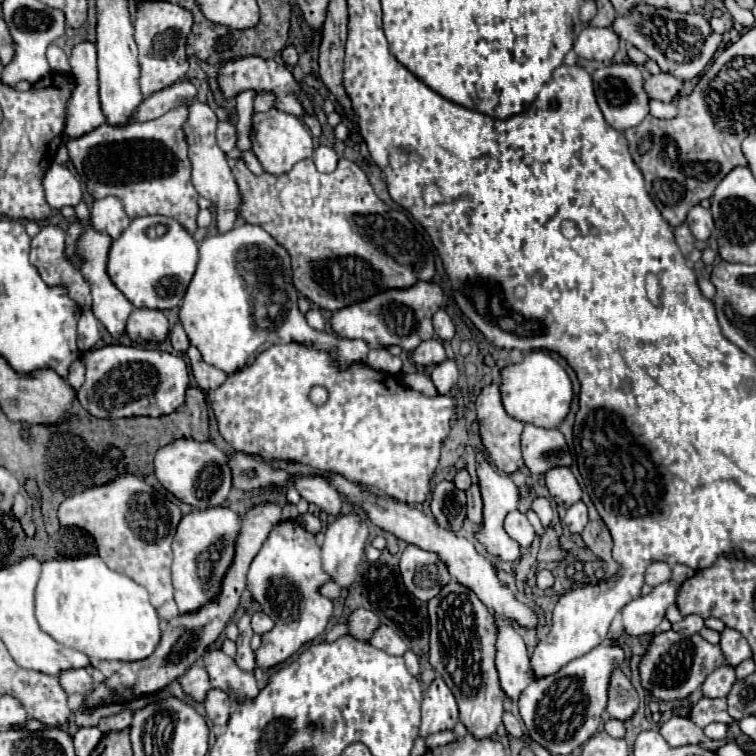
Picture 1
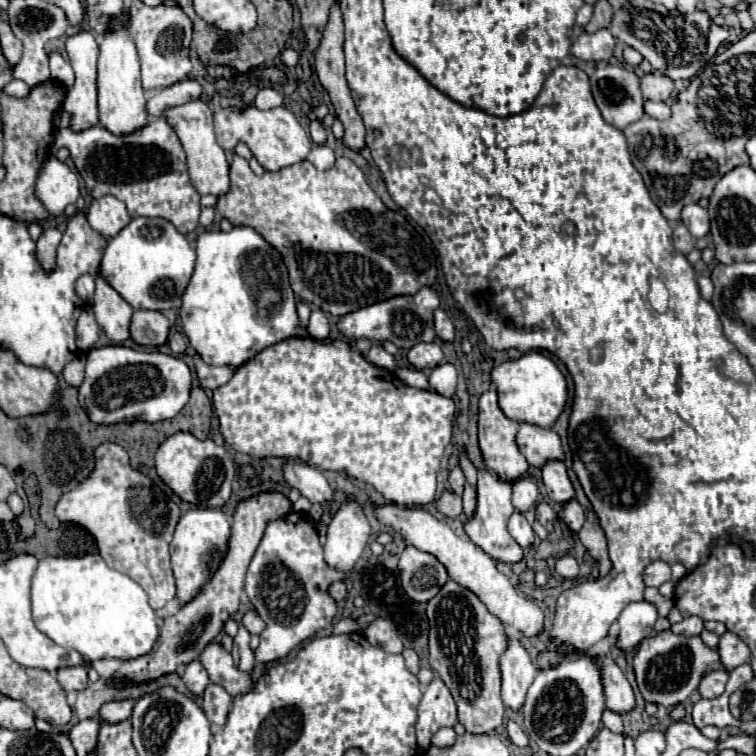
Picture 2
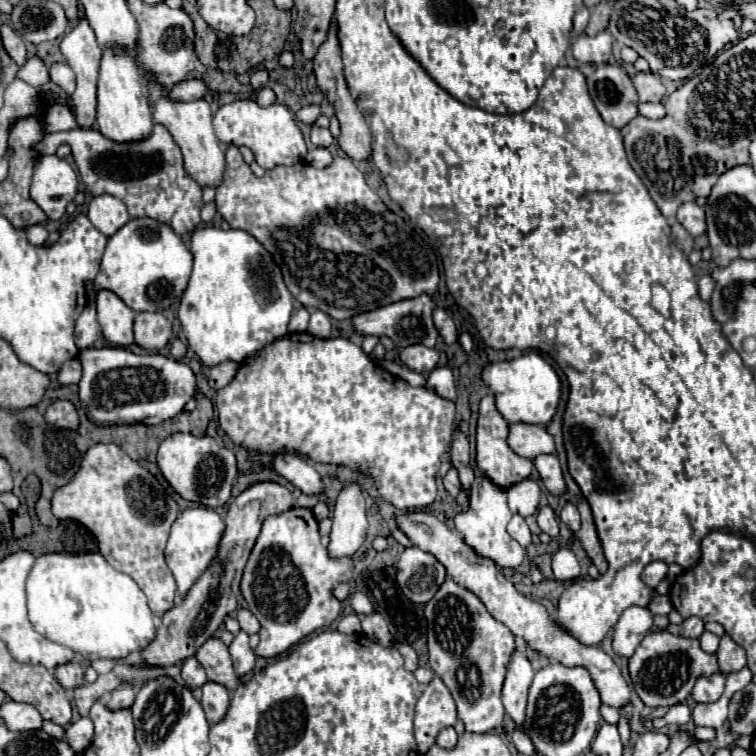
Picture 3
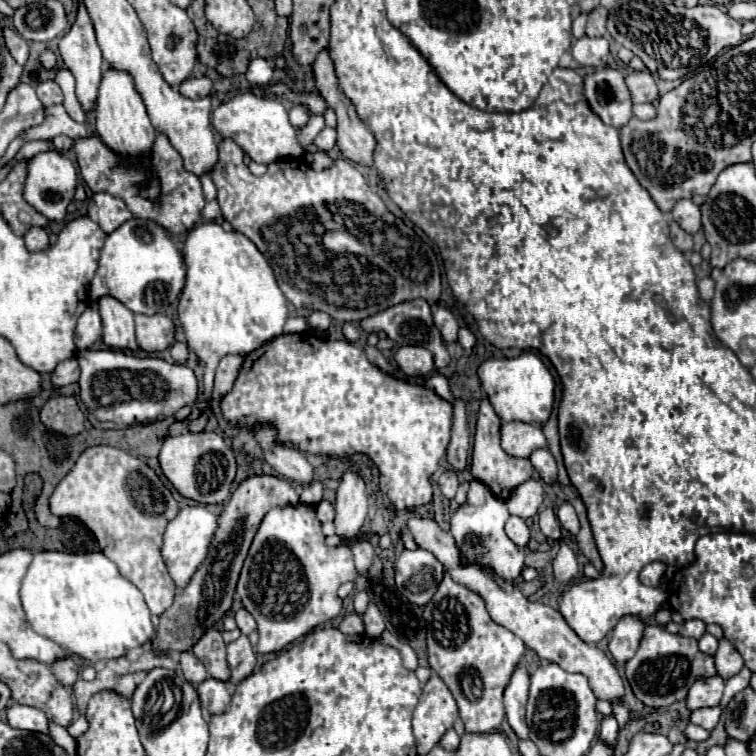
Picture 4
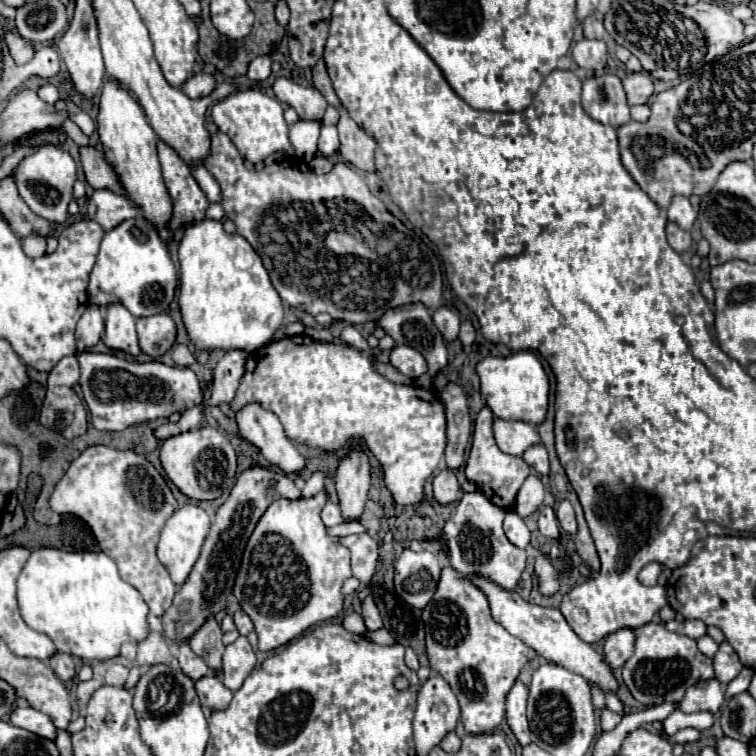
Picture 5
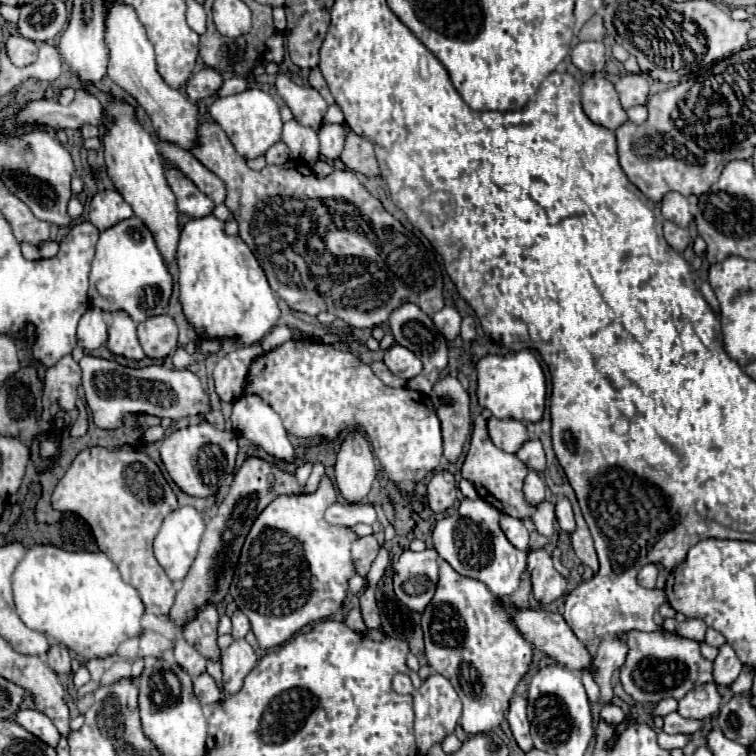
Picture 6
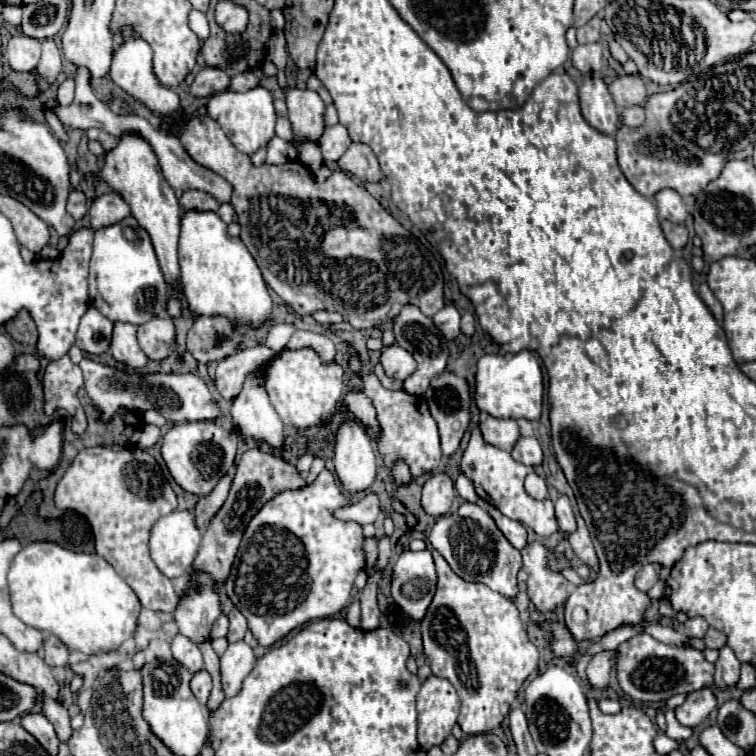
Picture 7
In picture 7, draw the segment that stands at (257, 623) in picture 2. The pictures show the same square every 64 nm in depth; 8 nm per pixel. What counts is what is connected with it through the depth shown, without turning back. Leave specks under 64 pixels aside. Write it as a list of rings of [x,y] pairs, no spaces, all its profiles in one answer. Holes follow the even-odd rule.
[[[232,610],[230,614],[228,614],[228,620],[230,620],[230,630],[228,630],[228,642],[232,644],[232,642],[238,642],[238,640],[242,640],[244,638],[244,634],[246,634],[246,630],[248,630],[248,626],[246,626],[246,618],[240,614],[240,610]]]

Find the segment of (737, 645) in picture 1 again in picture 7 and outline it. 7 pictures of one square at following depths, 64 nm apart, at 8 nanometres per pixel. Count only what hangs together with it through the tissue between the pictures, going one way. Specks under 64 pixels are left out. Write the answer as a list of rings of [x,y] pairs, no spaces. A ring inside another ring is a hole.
[[[724,646],[720,650],[720,658],[716,662],[716,674],[714,674],[714,686],[720,690],[734,688],[740,678],[740,662],[730,646]]]

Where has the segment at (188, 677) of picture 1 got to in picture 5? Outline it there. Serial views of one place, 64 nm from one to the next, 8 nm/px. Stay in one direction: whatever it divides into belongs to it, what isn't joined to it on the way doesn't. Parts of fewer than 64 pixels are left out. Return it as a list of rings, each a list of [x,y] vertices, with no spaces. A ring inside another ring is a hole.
[[[182,642],[180,648],[178,648],[178,662],[180,662],[182,672],[188,674],[192,680],[198,680],[198,678],[206,676],[208,670],[210,670],[210,668],[206,666],[206,662],[204,662],[200,656],[196,656],[186,642]]]

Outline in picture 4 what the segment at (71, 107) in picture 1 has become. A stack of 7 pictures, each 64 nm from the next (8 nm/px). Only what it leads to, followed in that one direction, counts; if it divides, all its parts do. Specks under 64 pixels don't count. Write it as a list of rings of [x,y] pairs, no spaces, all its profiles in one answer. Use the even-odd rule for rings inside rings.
[[[84,2],[78,4],[76,20],[74,20],[70,32],[60,40],[58,50],[60,50],[60,56],[62,56],[62,60],[66,64],[66,68],[76,78],[78,102],[88,112],[94,106],[94,100],[98,96],[98,86],[100,86],[100,78],[102,78],[102,72],[104,72],[104,60],[102,60],[102,52],[100,52],[98,42],[96,42],[96,34],[94,34],[94,26],[92,26],[90,14],[88,14],[88,10],[84,10]]]

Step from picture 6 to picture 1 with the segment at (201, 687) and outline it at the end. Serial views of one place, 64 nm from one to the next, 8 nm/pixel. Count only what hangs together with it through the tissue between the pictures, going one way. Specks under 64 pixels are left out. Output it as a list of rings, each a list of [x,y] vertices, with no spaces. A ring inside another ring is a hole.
[[[220,688],[208,690],[204,706],[206,706],[206,716],[212,724],[224,726],[228,722],[232,706],[230,706],[230,696],[224,690],[220,690]]]

